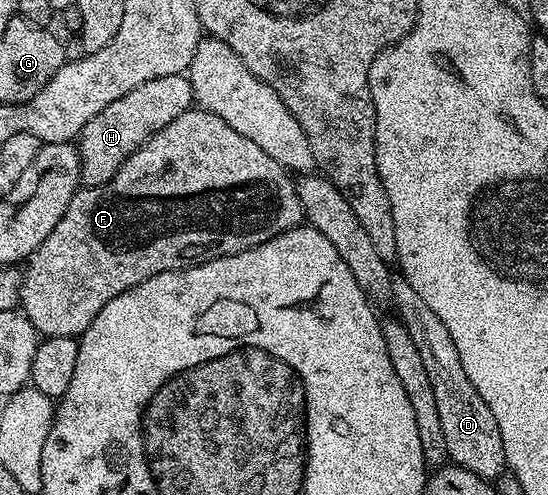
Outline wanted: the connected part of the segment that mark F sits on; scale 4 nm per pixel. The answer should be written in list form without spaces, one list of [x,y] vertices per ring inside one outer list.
[[[191,108],[187,112],[183,112],[183,116],[175,116],[175,120],[171,120],[171,124],[167,124],[167,128],[155,132],[155,136],[147,139],[121,165],[119,172],[115,172],[115,176],[110,182],[102,186],[86,186],[78,189],[75,196],[71,196],[71,204],[67,204],[67,212],[63,212],[63,220],[59,220],[59,224],[55,224],[55,232],[51,232],[51,236],[47,236],[47,240],[43,240],[43,244],[39,244],[39,248],[35,248],[35,252],[24,263],[19,306],[24,315],[29,318],[38,335],[45,338],[58,338],[59,336],[77,338],[89,327],[91,320],[95,320],[95,316],[99,316],[99,312],[108,302],[115,300],[115,296],[143,284],[143,280],[151,280],[151,276],[159,276],[159,272],[191,268],[203,264],[207,260],[231,256],[244,250],[254,250],[259,244],[263,244],[283,232],[293,230],[302,225],[302,222],[303,215],[301,201],[297,195],[297,183],[291,177],[290,171],[283,169],[275,160],[271,160],[271,156],[267,156],[267,152],[263,152],[263,148],[259,148],[259,144],[247,140],[247,136],[239,136],[239,132],[235,132],[235,128],[231,128],[231,124],[227,124],[227,120],[219,120],[219,116],[206,110]]]

